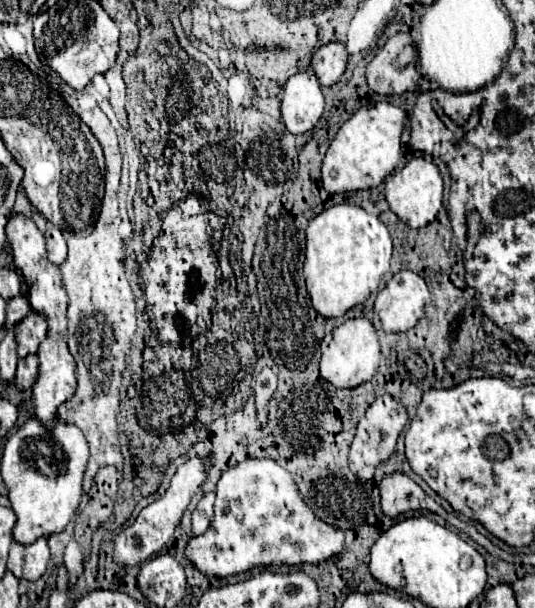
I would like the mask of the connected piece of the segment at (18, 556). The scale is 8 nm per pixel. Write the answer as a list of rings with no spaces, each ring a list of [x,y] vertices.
[[[38,537],[30,545],[22,545],[12,541],[10,557],[8,557],[8,571],[12,571],[18,579],[36,581],[44,575],[50,559],[50,549],[46,537]]]

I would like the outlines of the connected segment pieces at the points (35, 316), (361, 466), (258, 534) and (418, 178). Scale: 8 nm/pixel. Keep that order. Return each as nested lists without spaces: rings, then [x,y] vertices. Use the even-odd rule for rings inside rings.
[[[28,313],[16,327],[16,353],[18,357],[26,357],[30,353],[36,353],[38,345],[46,339],[46,319],[40,313]]]
[[[382,395],[368,407],[366,415],[358,421],[358,431],[350,445],[350,471],[360,481],[370,481],[374,477],[374,469],[394,453],[398,435],[402,433],[406,421],[408,421],[406,407],[392,395]]]
[[[246,459],[234,467],[228,467],[216,483],[216,501],[214,501],[214,521],[210,529],[202,535],[194,535],[186,543],[188,561],[208,577],[230,577],[244,573],[252,567],[268,565],[318,565],[328,561],[334,555],[344,551],[344,533],[342,529],[324,523],[314,517],[312,509],[304,503],[292,475],[282,469],[272,459]]]
[[[416,157],[410,163],[406,163],[402,171],[398,171],[398,173],[394,173],[386,179],[384,195],[386,195],[390,209],[408,227],[412,227],[412,229],[426,227],[436,219],[436,215],[442,207],[442,177],[440,177],[440,171],[432,161],[428,161],[424,157]]]

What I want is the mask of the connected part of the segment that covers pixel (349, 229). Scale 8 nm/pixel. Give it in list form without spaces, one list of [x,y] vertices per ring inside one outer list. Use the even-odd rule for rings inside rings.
[[[334,205],[320,215],[316,215],[306,229],[306,261],[304,261],[304,277],[306,287],[312,299],[312,307],[326,319],[338,319],[352,307],[364,303],[372,291],[378,289],[382,275],[390,269],[392,257],[392,239],[388,235],[386,225],[376,217],[366,213],[358,205]]]

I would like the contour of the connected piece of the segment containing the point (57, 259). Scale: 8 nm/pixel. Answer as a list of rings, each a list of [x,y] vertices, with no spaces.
[[[50,227],[50,229],[46,229],[44,237],[46,237],[48,259],[54,265],[60,265],[66,259],[66,239],[62,237],[62,231],[58,227]]]

